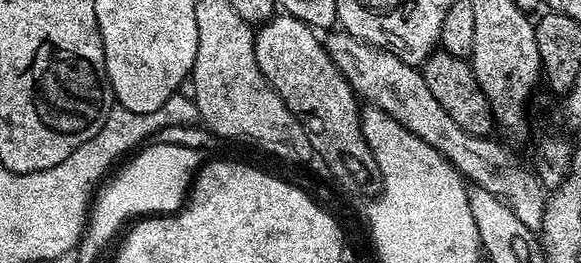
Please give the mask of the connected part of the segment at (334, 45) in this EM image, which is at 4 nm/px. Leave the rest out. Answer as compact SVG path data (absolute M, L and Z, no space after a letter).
M344 30L329 35L325 40L326 51L360 99L366 99L366 103L395 118L404 128L439 150L472 185L501 198L529 229L534 232L540 229L547 196L532 169L527 170L513 153L493 140L494 137L467 134L456 125L432 97L420 69L414 65L395 58L390 52L363 43Z

